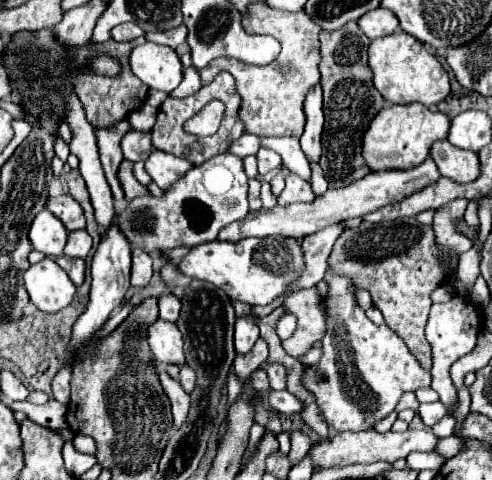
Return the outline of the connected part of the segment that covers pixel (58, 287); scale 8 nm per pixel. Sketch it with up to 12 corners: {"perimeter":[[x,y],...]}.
{"perimeter":[[51,257],[25,271],[31,301],[61,311],[77,293]]}

